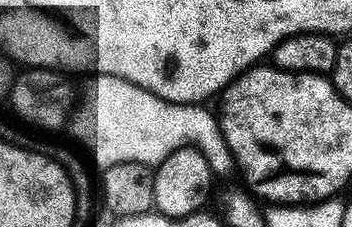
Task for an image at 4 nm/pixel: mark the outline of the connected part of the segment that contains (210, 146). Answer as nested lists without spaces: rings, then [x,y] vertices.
[[[97,75],[93,79],[94,95],[90,98],[90,146],[94,149],[94,162],[98,168],[105,168],[112,164],[125,162],[143,162],[146,166],[154,168],[158,163],[172,156],[182,146],[195,146],[199,152],[210,162],[210,171],[215,176],[235,173],[236,163],[234,154],[222,135],[213,109],[192,102],[165,102],[160,96],[140,88],[136,84],[128,84],[128,80],[120,80],[120,76]]]

